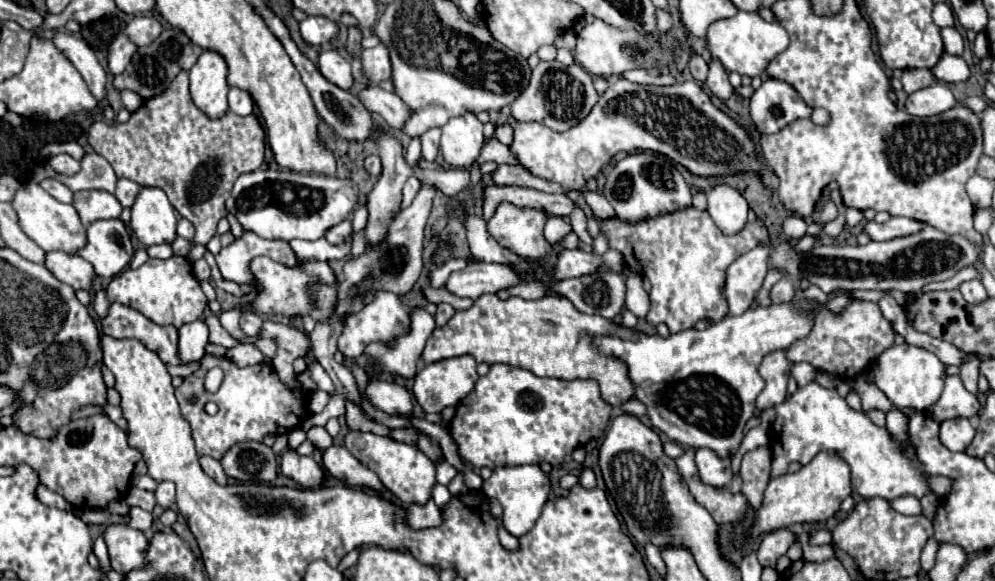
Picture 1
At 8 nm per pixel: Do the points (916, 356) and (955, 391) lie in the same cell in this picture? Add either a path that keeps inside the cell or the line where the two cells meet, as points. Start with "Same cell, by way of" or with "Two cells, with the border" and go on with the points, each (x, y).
Two cells, with the border (930, 411), (932, 405), (935, 405), (938, 402), (938, 399), (940, 399), (940, 395), (944, 390), (945, 378), (947, 377)

